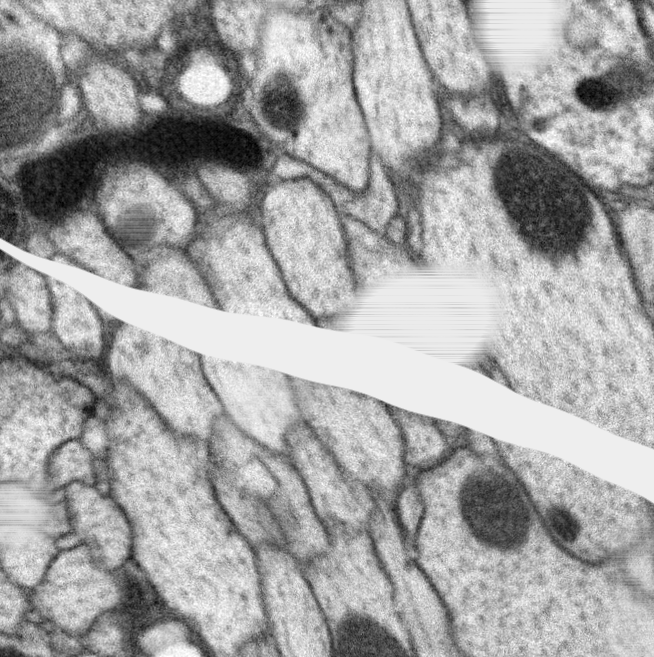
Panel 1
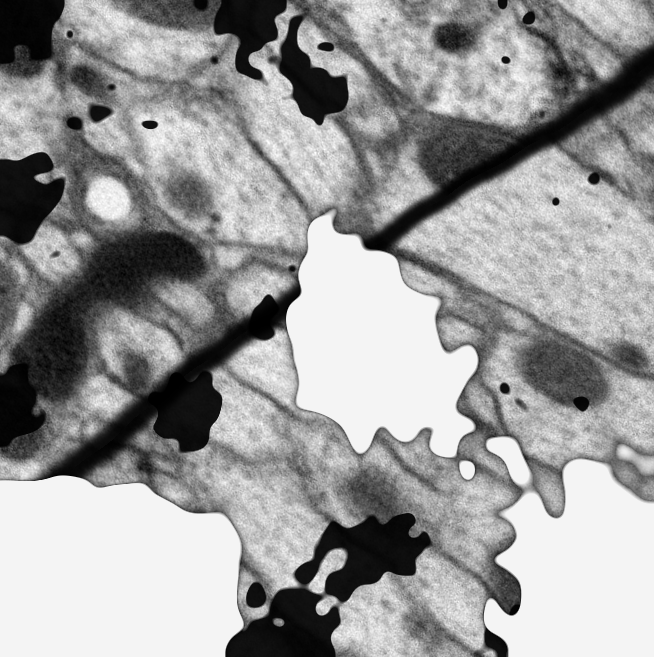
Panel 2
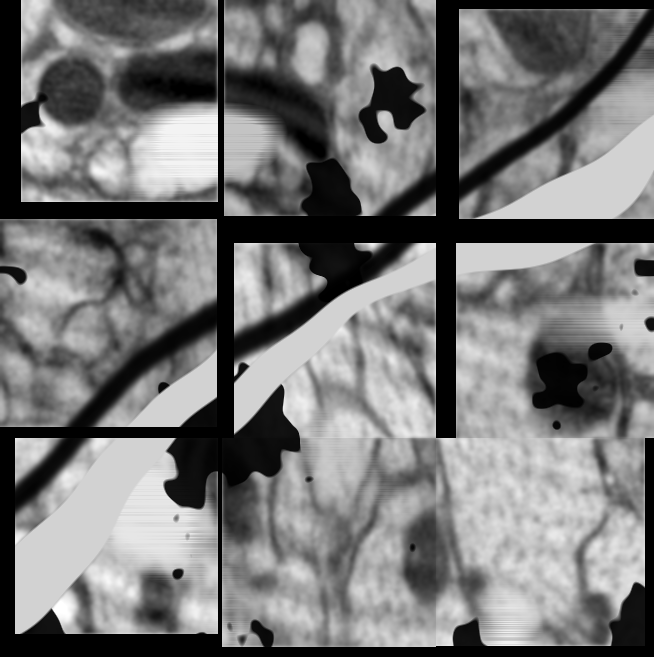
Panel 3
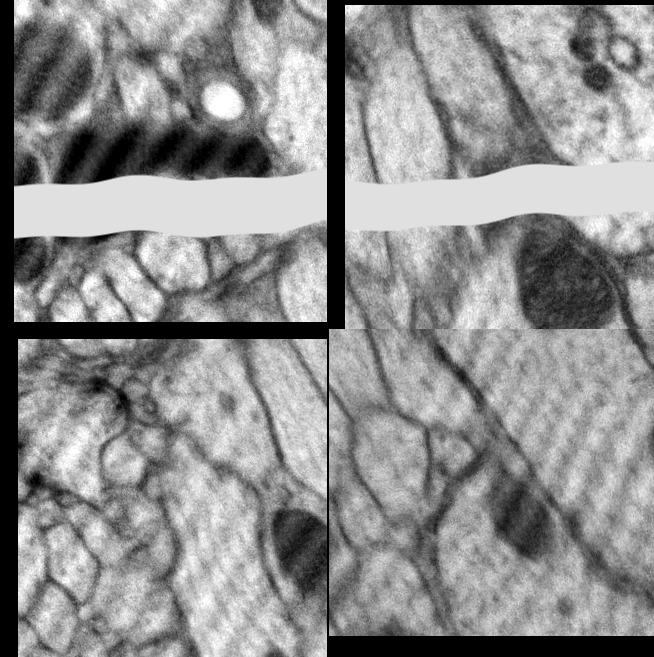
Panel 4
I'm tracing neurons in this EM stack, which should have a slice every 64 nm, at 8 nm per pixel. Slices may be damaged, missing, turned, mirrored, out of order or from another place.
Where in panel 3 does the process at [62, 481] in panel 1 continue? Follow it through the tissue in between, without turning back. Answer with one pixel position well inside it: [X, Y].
[85, 337]

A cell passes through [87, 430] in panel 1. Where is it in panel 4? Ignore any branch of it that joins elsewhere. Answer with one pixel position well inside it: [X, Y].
[155, 441]

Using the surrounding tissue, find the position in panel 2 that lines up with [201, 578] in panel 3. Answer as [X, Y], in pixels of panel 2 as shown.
[428, 587]

